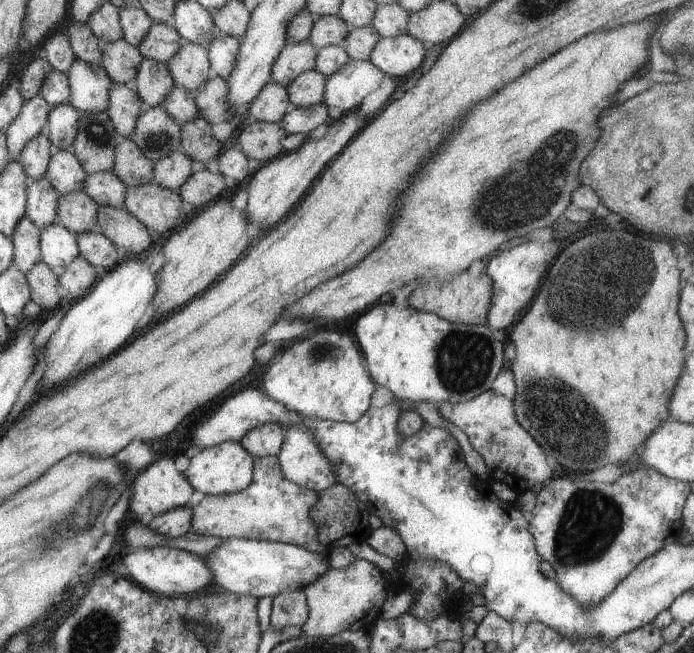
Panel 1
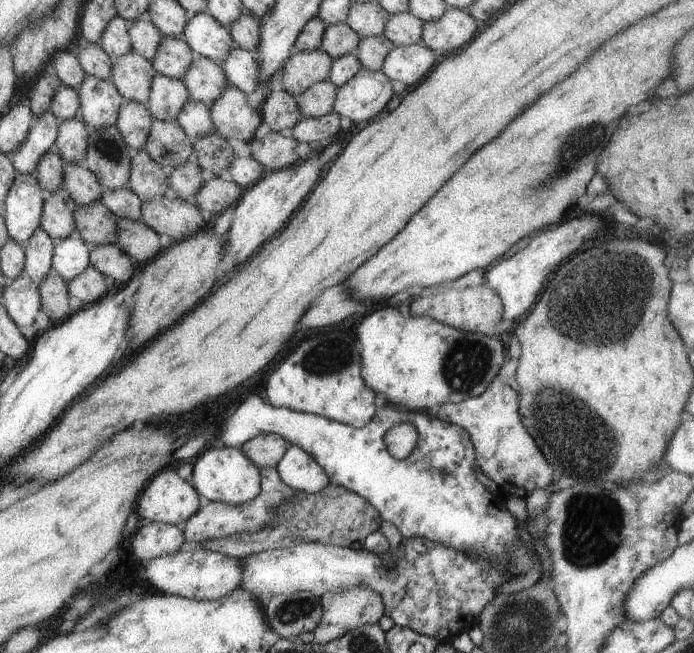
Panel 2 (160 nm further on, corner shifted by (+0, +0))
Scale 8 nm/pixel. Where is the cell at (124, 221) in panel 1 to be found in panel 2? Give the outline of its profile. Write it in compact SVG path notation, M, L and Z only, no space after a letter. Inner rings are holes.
M120 219L116 244L130 258L138 262L148 262L164 249L160 245L159 234L141 221Z

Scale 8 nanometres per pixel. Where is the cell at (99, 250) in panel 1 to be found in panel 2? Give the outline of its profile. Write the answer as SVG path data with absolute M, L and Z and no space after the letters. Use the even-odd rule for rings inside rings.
M118 244L98 245L91 248L90 264L105 277L114 278L117 286L129 281L134 274L134 262Z

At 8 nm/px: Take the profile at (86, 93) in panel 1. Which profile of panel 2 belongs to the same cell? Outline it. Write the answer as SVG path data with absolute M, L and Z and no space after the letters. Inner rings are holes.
M85 75L78 92L79 117L89 130L116 126L119 110L126 99L111 80Z

